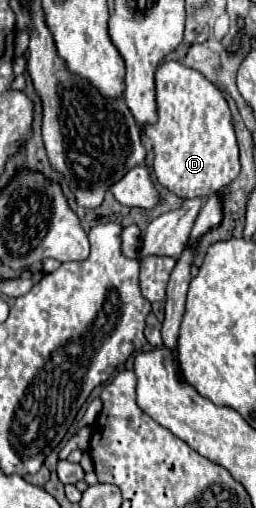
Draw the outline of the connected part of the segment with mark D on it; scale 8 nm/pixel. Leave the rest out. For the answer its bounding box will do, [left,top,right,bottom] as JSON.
[147,62,239,198]

